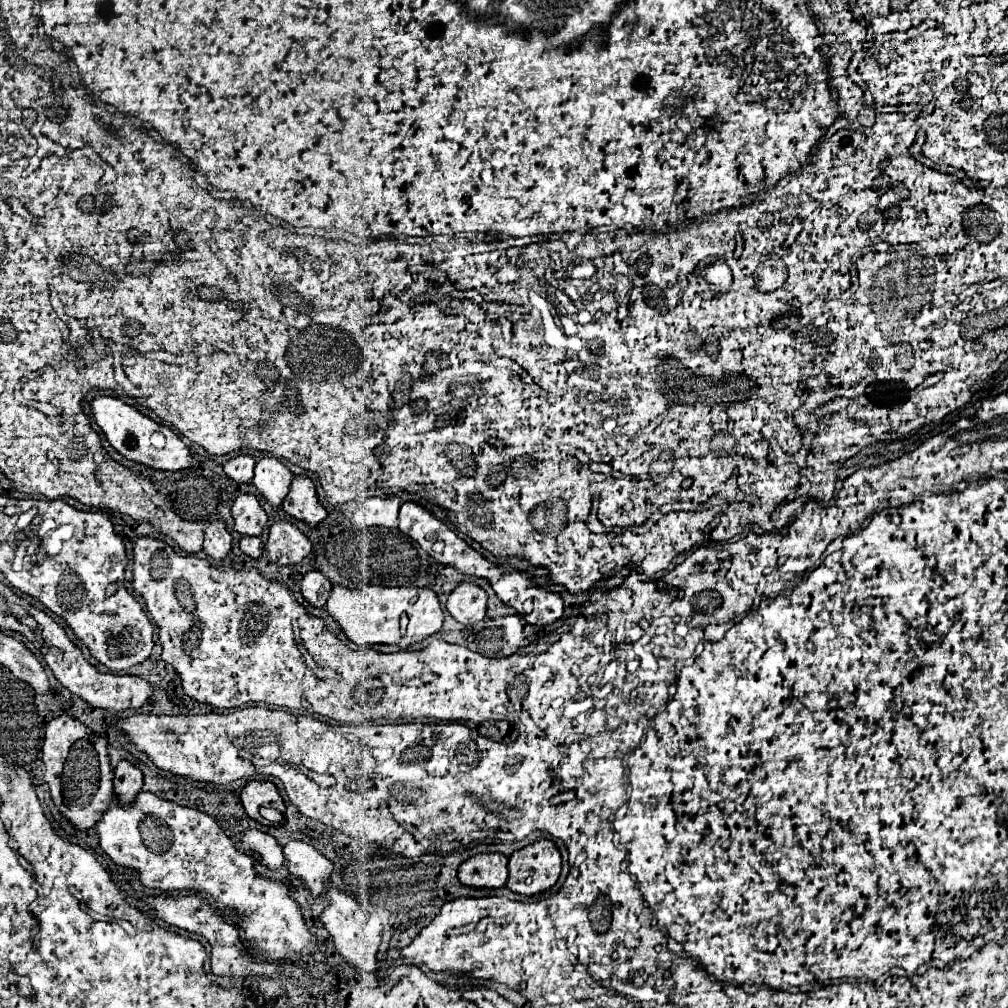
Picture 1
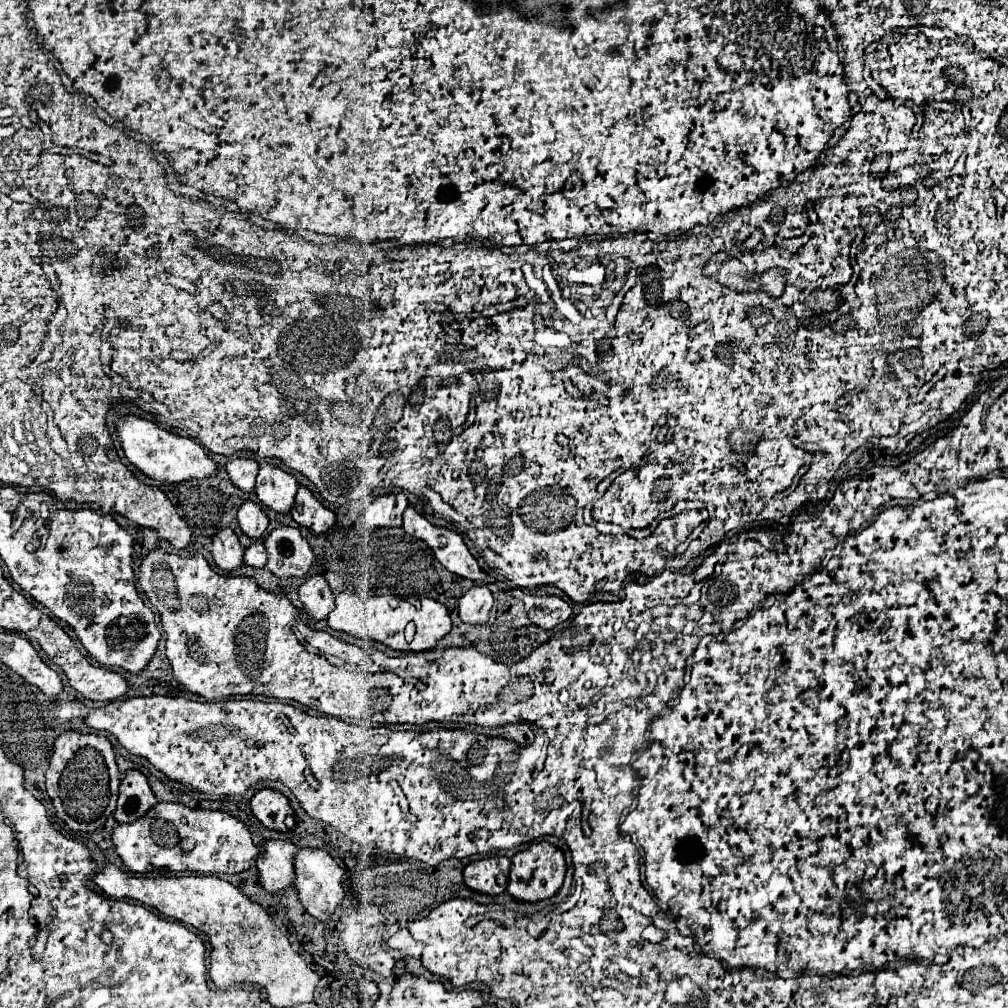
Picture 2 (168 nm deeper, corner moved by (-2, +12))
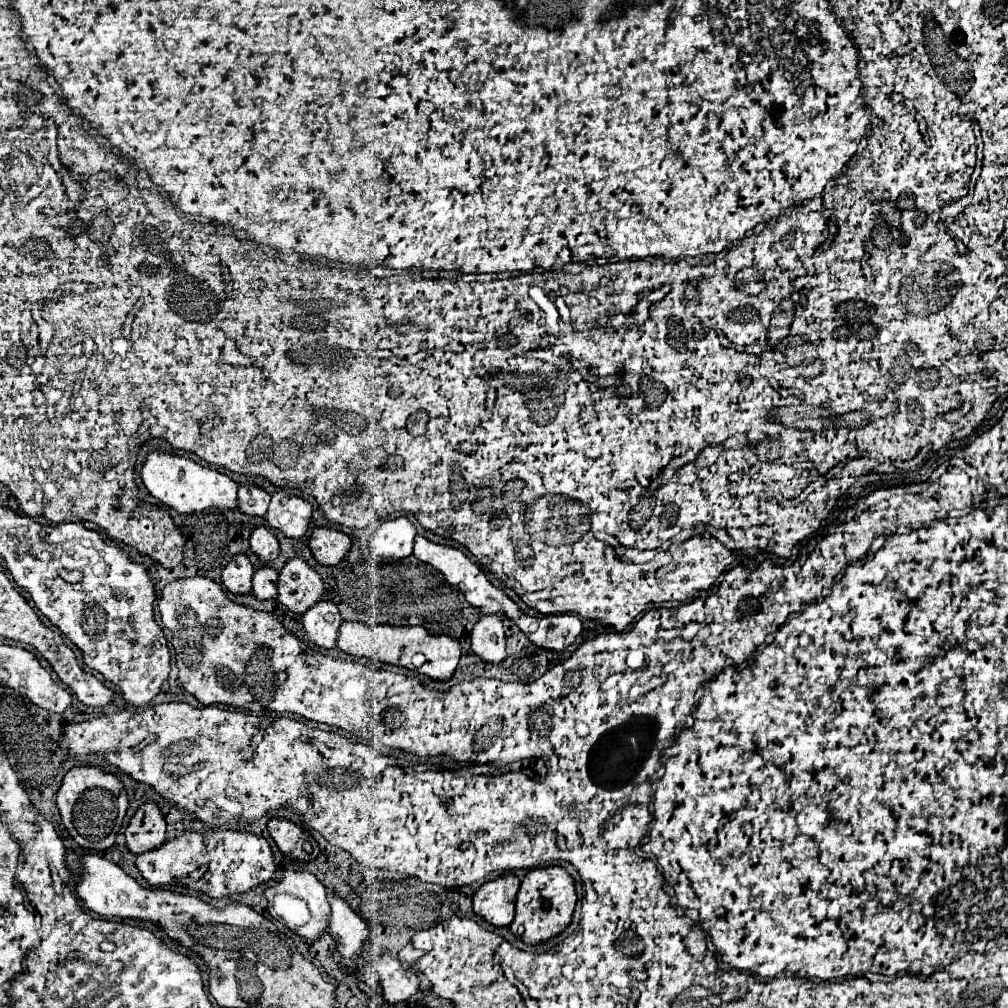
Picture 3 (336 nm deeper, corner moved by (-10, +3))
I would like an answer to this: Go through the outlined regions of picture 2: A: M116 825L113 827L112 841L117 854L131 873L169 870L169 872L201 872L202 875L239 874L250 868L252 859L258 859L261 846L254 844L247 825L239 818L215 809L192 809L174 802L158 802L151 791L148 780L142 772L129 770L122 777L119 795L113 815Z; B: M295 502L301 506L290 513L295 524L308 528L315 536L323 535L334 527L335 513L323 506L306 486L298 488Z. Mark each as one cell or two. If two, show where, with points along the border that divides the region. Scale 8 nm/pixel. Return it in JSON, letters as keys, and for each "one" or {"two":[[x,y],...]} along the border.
{"A":{"two":[[158,803],[134,822],[116,823]]},"B":"one"}

